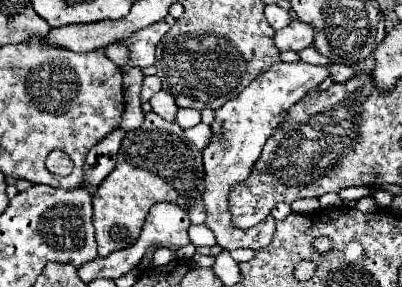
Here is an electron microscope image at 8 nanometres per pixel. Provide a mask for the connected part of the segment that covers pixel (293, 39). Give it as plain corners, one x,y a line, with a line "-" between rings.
294,19
288,27
276,31
274,35
274,45
280,51
302,51
312,45
314,39
314,29
298,19

